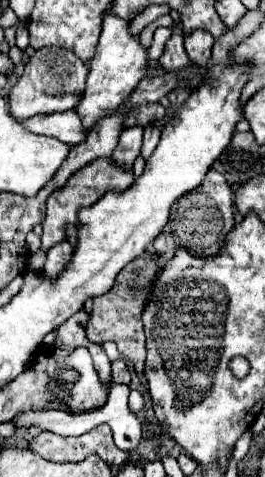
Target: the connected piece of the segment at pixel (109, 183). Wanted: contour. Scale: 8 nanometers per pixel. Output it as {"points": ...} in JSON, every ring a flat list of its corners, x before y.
{"points":[[100,157,94,159,92,163,88,163,86,167,82,167,80,171,76,171,68,183,60,189,56,189,50,197,48,197,48,209,46,209,46,219,42,223,44,233,42,233,42,249,50,249,52,245,64,241,64,223,72,223,76,225,76,213,78,209,82,209,84,205,94,205,106,191,124,191,132,185,134,181,134,173,132,169,124,169,118,167,110,157]]}

